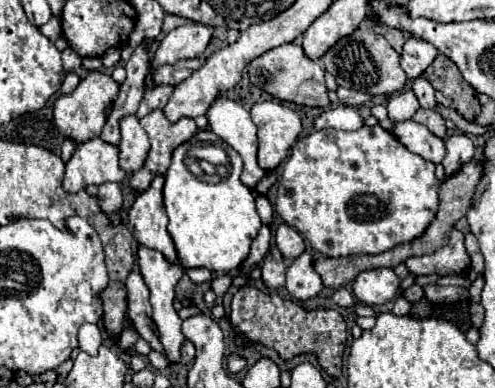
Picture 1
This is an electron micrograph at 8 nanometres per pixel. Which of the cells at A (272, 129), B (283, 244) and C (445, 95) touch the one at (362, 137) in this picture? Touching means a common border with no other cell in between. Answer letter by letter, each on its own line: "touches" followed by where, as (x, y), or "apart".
A: touches (290, 149)
B: touches (299, 233)
C: apart

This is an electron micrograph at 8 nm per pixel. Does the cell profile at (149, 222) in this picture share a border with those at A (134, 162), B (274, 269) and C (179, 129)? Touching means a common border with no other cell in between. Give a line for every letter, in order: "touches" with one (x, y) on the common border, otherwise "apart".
A: apart
B: apart
C: touches (150, 183)

